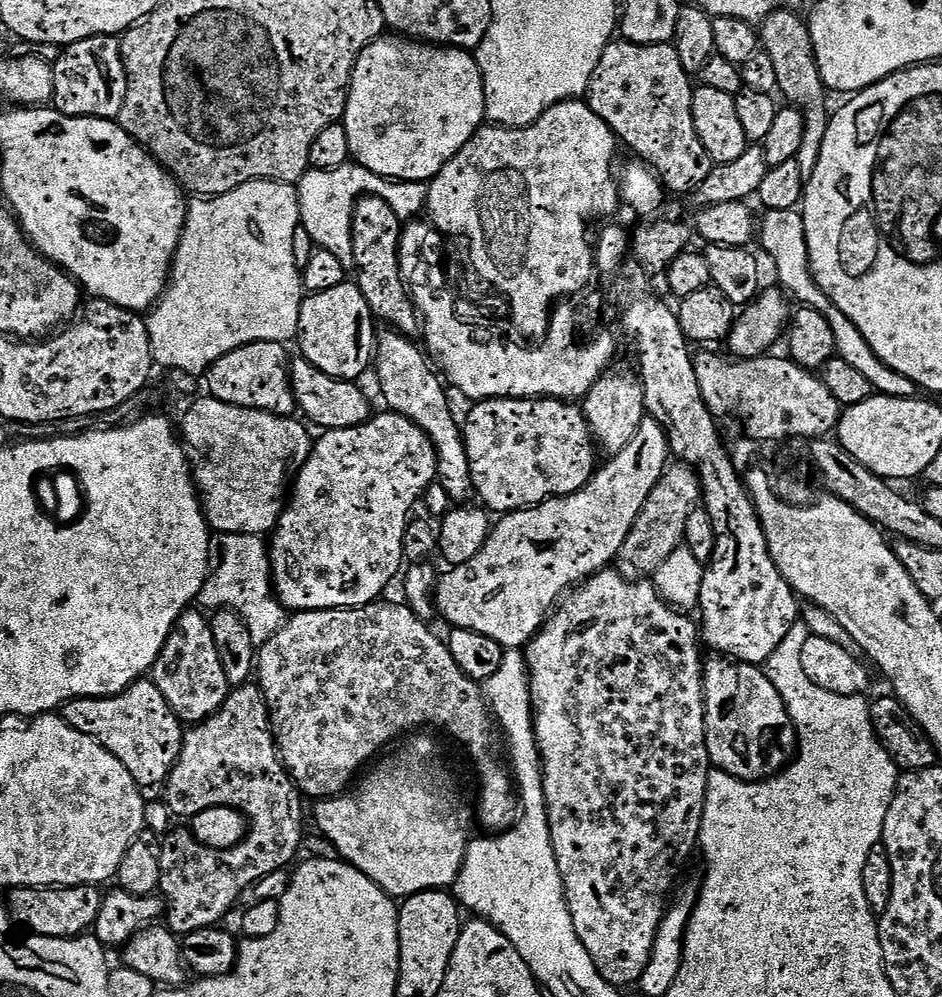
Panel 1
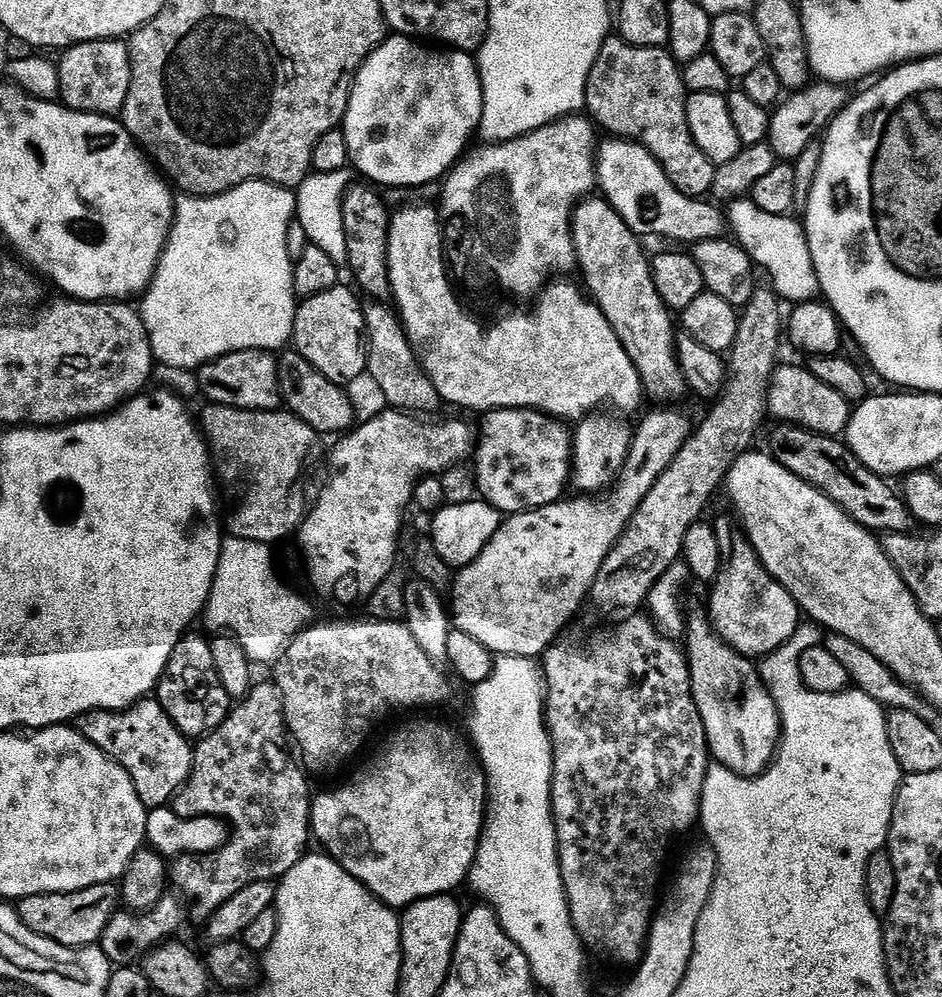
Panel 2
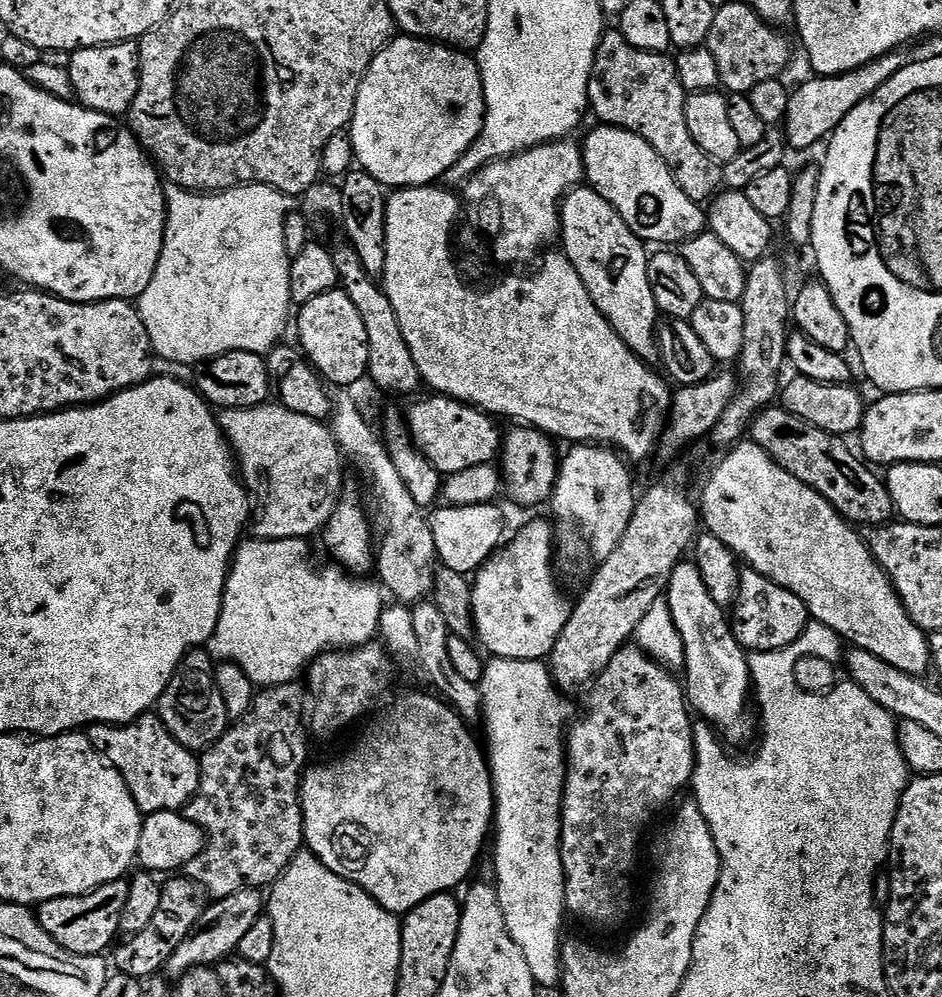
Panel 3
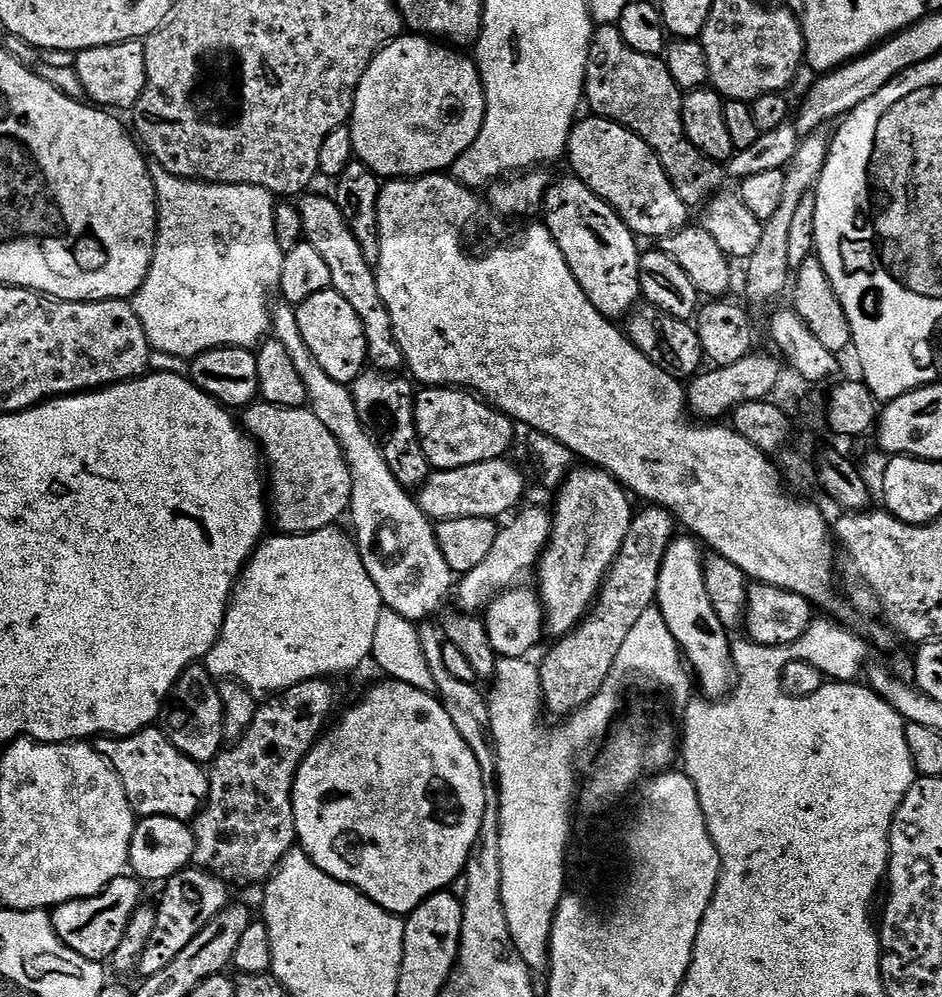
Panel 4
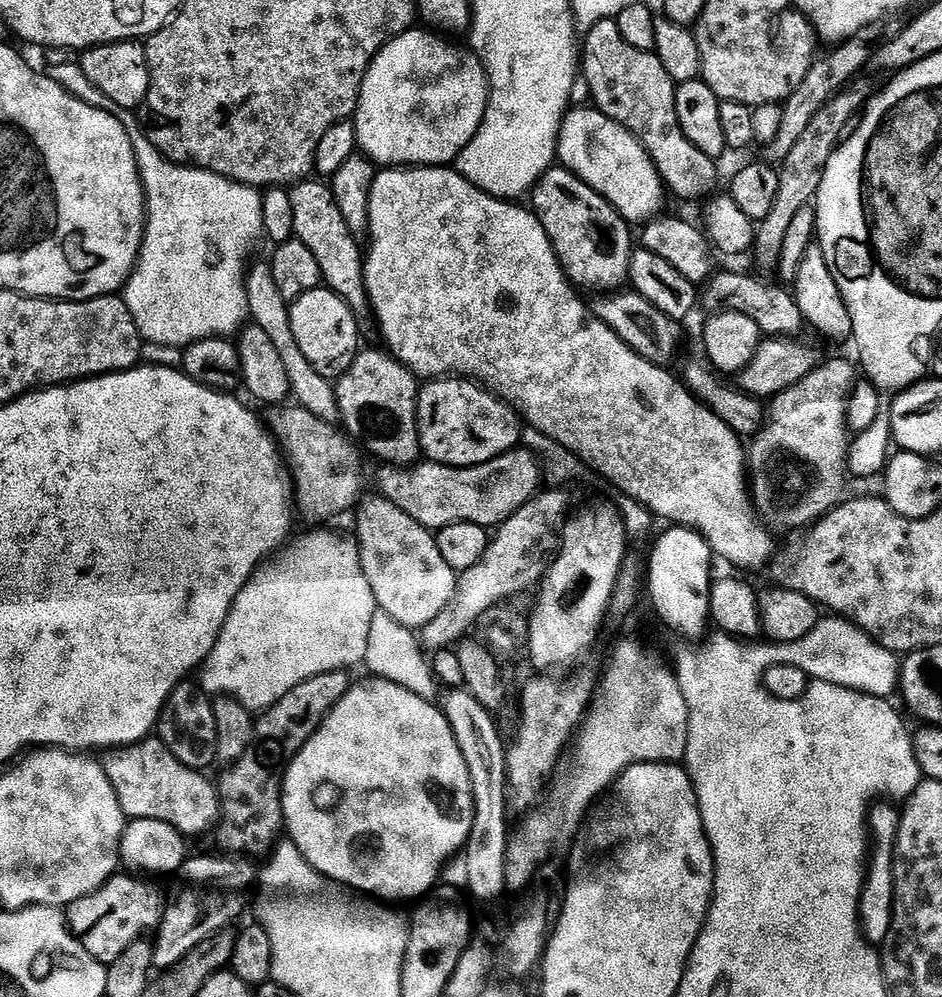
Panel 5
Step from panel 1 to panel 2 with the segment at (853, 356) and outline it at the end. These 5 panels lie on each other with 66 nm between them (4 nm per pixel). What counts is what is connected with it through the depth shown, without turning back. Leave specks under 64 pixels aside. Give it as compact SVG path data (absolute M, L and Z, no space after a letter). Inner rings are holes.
M750 198L731 201L726 208L726 224L737 244L750 254L753 263L768 272L772 283L771 289L778 298L791 305L804 304L806 301L817 299L821 295L817 271L814 270L813 255L810 254L808 236L805 234L803 223L793 219L793 215L774 215L760 210Z

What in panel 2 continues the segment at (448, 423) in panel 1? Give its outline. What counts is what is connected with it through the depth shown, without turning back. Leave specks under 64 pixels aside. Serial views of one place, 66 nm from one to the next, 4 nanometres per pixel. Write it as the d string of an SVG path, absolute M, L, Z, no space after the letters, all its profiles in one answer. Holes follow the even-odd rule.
M384 302L365 303L364 321L368 331L367 375L372 376L377 390L384 395L384 404L389 409L401 409L409 414L424 414L420 412L432 412L436 407L441 407L438 390L420 365L419 355L408 341L395 307Z

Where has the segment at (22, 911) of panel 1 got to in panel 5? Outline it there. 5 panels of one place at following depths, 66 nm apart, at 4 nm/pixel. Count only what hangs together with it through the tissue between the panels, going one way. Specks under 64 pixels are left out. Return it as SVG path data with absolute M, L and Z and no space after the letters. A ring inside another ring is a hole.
M123 874L113 876L98 891L78 898L78 902L67 905L66 908L68 929L72 931L72 935L84 945L84 948L99 964L105 966L115 962L126 950L126 946L133 944L143 934L151 933L153 930L159 928L160 919L164 913L165 897L162 895L162 892L159 892L154 885L147 884L144 881L147 879L137 878L132 874L124 875L128 876L123 876Z

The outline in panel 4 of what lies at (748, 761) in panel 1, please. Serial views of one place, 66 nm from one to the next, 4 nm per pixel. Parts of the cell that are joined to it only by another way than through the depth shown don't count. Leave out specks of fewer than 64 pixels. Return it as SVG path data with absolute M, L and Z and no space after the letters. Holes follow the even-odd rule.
M676 538L666 550L654 604L662 610L662 618L666 618L666 626L670 626L674 642L678 642L684 653L699 691L701 688L704 691L701 693L709 700L723 700L736 682L736 663L732 661L734 640L728 637L731 636L729 628L722 626L714 610L714 602L710 602L710 594L706 594L704 556L700 552L701 545L695 539L692 540Z

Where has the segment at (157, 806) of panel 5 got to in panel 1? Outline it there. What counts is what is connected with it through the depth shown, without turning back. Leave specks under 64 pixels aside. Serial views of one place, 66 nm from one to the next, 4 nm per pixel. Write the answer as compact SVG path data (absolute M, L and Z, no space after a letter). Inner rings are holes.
M141 678L117 696L71 700L64 705L62 715L74 730L106 746L130 770L130 778L134 778L145 801L156 802L163 797L164 787L180 757L185 729L152 679Z

